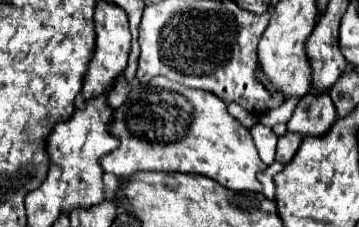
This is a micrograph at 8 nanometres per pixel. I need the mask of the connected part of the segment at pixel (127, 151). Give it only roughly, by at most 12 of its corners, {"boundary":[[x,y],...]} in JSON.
{"boundary":[[163,76],[115,110],[103,172],[191,172],[259,192],[253,138]]}

